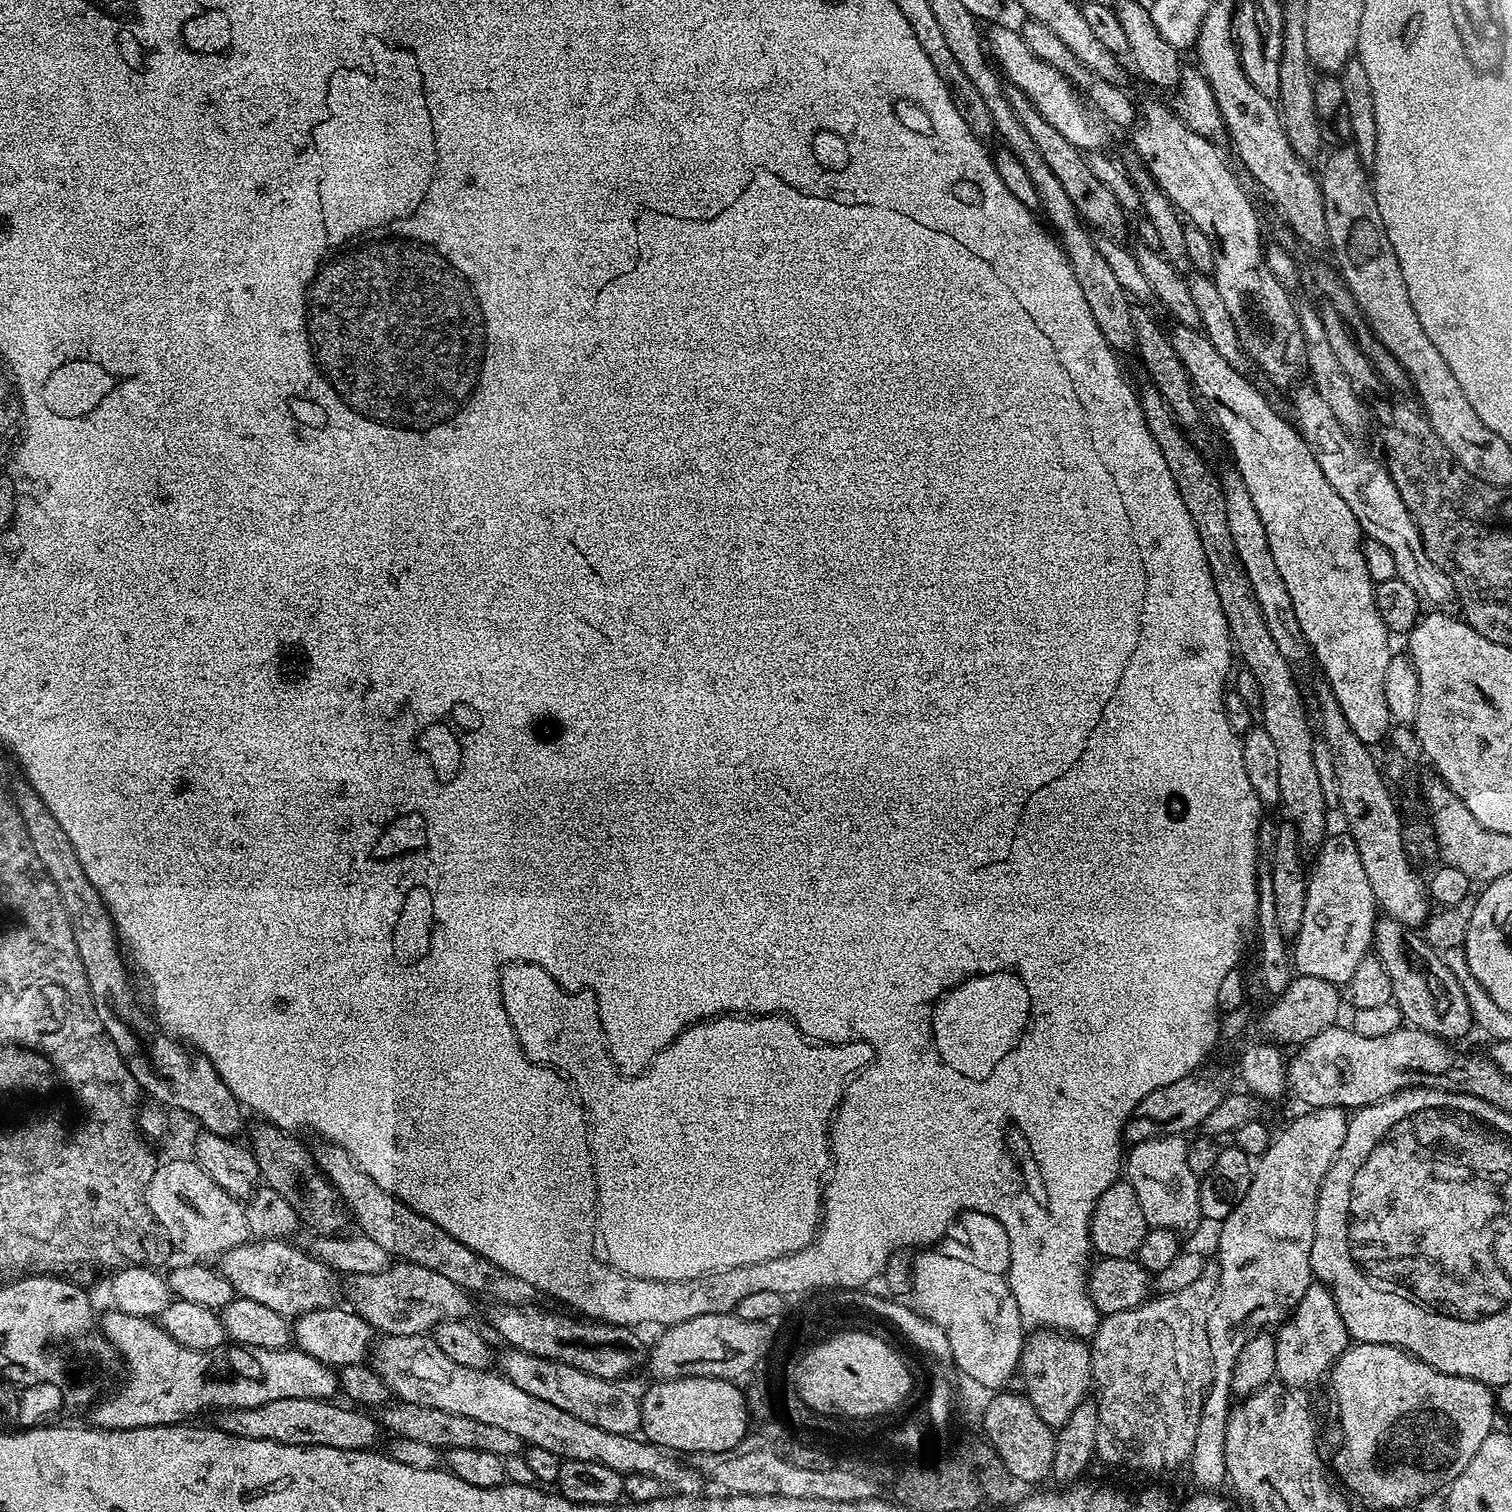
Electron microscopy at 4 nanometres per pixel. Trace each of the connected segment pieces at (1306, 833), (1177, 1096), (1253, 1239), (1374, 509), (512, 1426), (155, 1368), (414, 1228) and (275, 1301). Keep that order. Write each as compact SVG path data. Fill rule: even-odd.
M1141 387L1138 395L1148 434L1154 438L1154 442L1158 442L1158 452L1166 460L1166 466L1170 466L1174 486L1178 494L1182 494L1182 502L1190 513L1190 522L1194 522L1194 530L1198 530L1198 538L1210 566L1214 590L1218 590L1218 602L1226 618L1235 655L1239 663L1241 660L1248 667L1248 672L1260 691L1260 716L1264 719L1261 720L1262 726L1278 749L1279 807L1284 808L1285 814L1289 816L1285 817L1296 829L1296 838L1301 845L1305 849L1315 850L1329 831L1328 816L1324 813L1328 804L1324 801L1324 788L1320 785L1320 768L1312 753L1312 728L1304 713L1304 696L1296 685L1293 665L1282 656L1273 635L1267 630L1258 599L1251 592L1246 569L1238 558L1237 547L1234 546L1229 521L1226 519L1226 497L1221 477L1217 470L1215 472L1204 461L1203 454L1188 441L1189 433L1180 427L1166 399L1156 387Z
M1201 1067L1195 1074L1178 1082L1170 1082L1170 1086L1154 1090L1154 1094L1146 1094L1146 1098L1138 1102L1135 1119L1125 1127L1123 1139L1139 1142L1149 1140L1151 1136L1178 1136L1188 1134L1191 1128L1199 1129L1206 1114L1210 1114L1210 1110L1214 1110L1214 1106L1218 1106L1230 1091L1227 1074L1220 1068L1208 1067Z
M1313 1108L1304 1110L1297 1120L1290 1121L1277 1136L1275 1133L1269 1139L1266 1151L1255 1161L1254 1175L1243 1198L1219 1225L1220 1241L1216 1244L1215 1259L1218 1261L1220 1279L1216 1299L1208 1315L1208 1358L1212 1361L1212 1382L1204 1396L1202 1418L1198 1418L1198 1434L1186 1461L1188 1476L1196 1487L1193 1489L1219 1489L1216 1487L1225 1483L1228 1474L1224 1447L1230 1411L1228 1400L1232 1367L1238 1351L1236 1331L1244 1327L1252 1328L1248 1330L1268 1330L1287 1320L1302 1301L1306 1288L1314 1281L1310 1250L1314 1246L1316 1203L1322 1182L1338 1150L1342 1150L1342 1142L1346 1142L1349 1119L1349 1113L1343 1108Z
M1306 386L1297 394L1292 408L1296 411L1295 423L1300 435L1316 453L1316 461L1322 474L1326 474L1326 482L1330 482L1342 502L1354 510L1361 533L1369 540L1382 542L1382 546L1390 550L1397 577L1406 582L1425 605L1432 604L1428 606L1436 610L1451 609L1448 607L1457 603L1454 582L1434 563L1430 554L1426 554L1418 526L1412 521L1412 513L1406 510L1406 502L1402 502L1402 494L1398 494L1398 486L1394 486L1387 467L1360 449L1357 437L1339 424L1325 399L1311 387Z
M431 1335L422 1336L385 1336L375 1341L370 1353L370 1366L386 1382L389 1393L397 1401L418 1406L434 1406L434 1410L446 1410L446 1414L462 1414L462 1418L474 1418L477 1422L487 1422L490 1426L499 1426L509 1434L518 1434L525 1445L543 1446L546 1450L558 1454L561 1461L577 1460L578 1462L602 1462L602 1466L610 1466L621 1474L650 1474L658 1478L673 1493L682 1496L694 1496L701 1491L700 1475L690 1466L679 1464L675 1455L669 1454L657 1444L650 1444L639 1435L623 1436L610 1434L606 1430L598 1430L598 1426L590 1426L590 1422L582 1422L582 1418L574 1418L574 1414L566 1414L566 1410L558 1410L558 1406L550 1406L550 1402L542 1402L542 1398L534 1398L534 1394L526 1394L526 1390L518 1390L514 1382L510 1382L496 1370L471 1369L454 1362L444 1354Z
M115 1310L101 1315L98 1327L105 1340L122 1357L122 1364L128 1367L128 1381L121 1392L113 1394L109 1400L93 1403L91 1427L106 1430L130 1430L131 1428L153 1428L167 1424L183 1424L191 1421L191 1416L199 1414L203 1408L231 1410L234 1408L253 1408L266 1406L266 1402L278 1402L278 1398L314 1398L315 1400L332 1400L338 1392L337 1369L310 1358L310 1354L301 1352L295 1346L285 1349L266 1350L262 1346L246 1346L229 1343L214 1350L199 1352L190 1350L161 1328L155 1319L146 1316L135 1316Z
M320 1142L314 1148L314 1155L320 1175L336 1189L339 1203L346 1209L354 1224L356 1222L360 1227L358 1229L362 1235L382 1246L392 1258L406 1264L426 1266L426 1270L435 1270L438 1274L446 1274L450 1282L465 1288L469 1294L477 1297L489 1296L489 1301L498 1304L530 1304L537 1299L537 1285L526 1282L522 1276L510 1274L494 1262L482 1258L474 1250L470 1250L468 1244L461 1242L459 1236L446 1234L442 1226L430 1222L427 1214L415 1212L403 1200L394 1199L388 1191L382 1190L379 1181L353 1162L347 1149L339 1148L337 1144Z
M285 1239L264 1240L263 1242L245 1242L226 1250L218 1257L218 1271L232 1284L236 1296L250 1298L254 1302L262 1302L262 1306L270 1306L270 1310L278 1310L278 1314L295 1318L310 1310L331 1308L337 1303L336 1295L341 1295L342 1284L339 1284L338 1273L331 1265L324 1263L311 1251L303 1252L295 1248Z

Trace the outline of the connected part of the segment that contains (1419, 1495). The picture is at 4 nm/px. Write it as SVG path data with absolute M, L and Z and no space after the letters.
M1352 1342L1348 1345L1345 1352L1332 1364L1330 1369L1331 1376L1332 1400L1336 1403L1336 1416L1340 1419L1341 1444L1341 1448L1336 1452L1336 1457L1330 1460L1331 1467L1334 1469L1334 1472L1334 1467L1336 1467L1336 1472L1340 1475L1341 1480L1339 1480L1339 1483L1349 1493L1352 1491L1358 1499L1365 1500L1366 1503L1373 1504L1376 1508L1409 1507L1408 1509L1411 1509L1423 1500L1425 1496L1440 1490L1436 1488L1442 1487L1441 1489L1443 1489L1445 1486L1451 1485L1452 1481L1458 1478L1458 1474L1462 1474L1462 1470L1466 1470L1466 1466L1470 1466L1470 1458L1474 1458L1474 1454L1478 1454L1478 1446L1482 1446L1482 1442L1486 1442L1486 1438L1494 1431L1495 1424L1492 1423L1495 1422L1496 1416L1498 1417L1498 1409L1493 1389L1489 1385L1477 1380L1471 1380L1470 1378L1446 1374L1442 1370L1422 1362L1416 1356L1405 1352L1402 1348L1395 1348L1389 1344Z

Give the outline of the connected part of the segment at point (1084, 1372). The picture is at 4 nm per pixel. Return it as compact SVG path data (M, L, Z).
M1036 1330L1020 1349L1019 1379L1024 1379L1026 1395L1038 1410L1038 1418L1057 1430L1063 1427L1074 1408L1085 1401L1092 1383L1089 1345L1083 1339L1055 1330Z

